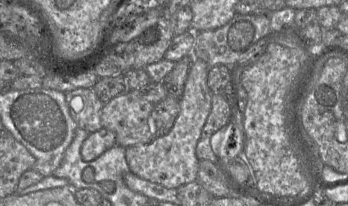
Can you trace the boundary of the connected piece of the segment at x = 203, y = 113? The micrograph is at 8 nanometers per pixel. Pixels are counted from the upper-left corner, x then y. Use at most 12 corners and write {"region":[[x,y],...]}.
{"region":[[193,58],[171,129],[125,148],[132,173],[170,189],[197,179],[211,111]]}

